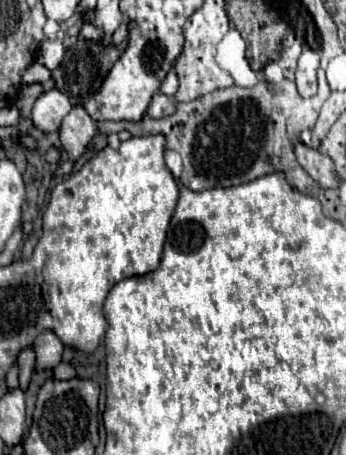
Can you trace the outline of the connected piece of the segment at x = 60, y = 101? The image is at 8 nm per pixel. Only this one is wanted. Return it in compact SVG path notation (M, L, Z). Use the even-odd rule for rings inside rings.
M49 87L33 105L33 123L43 133L55 133L71 109L73 105L69 99L55 87Z

